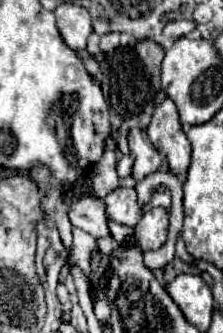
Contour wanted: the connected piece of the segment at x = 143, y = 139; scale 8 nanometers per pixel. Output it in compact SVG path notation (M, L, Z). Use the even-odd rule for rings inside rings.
M140 129L130 131L128 143L130 143L130 155L134 157L132 173L142 181L146 175L154 173L162 165L162 155L150 145L146 133Z

